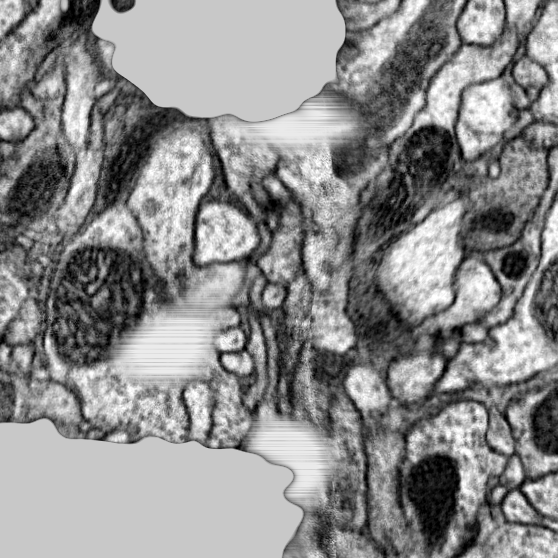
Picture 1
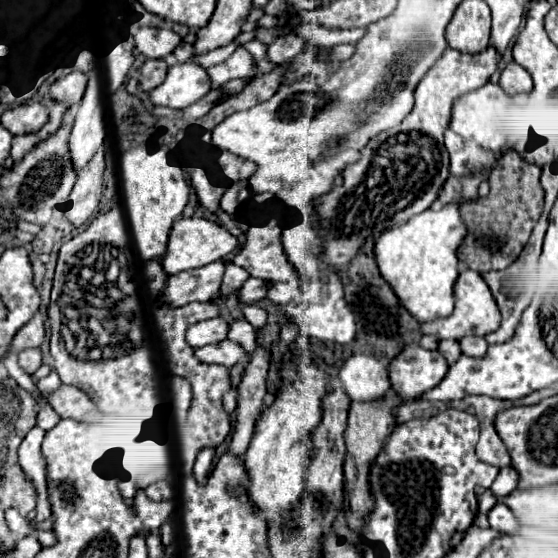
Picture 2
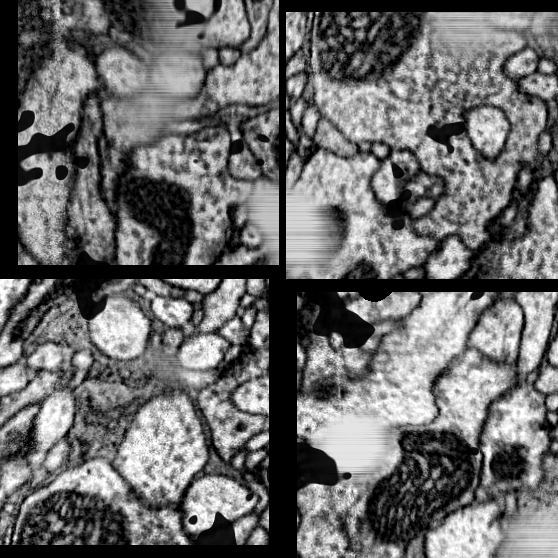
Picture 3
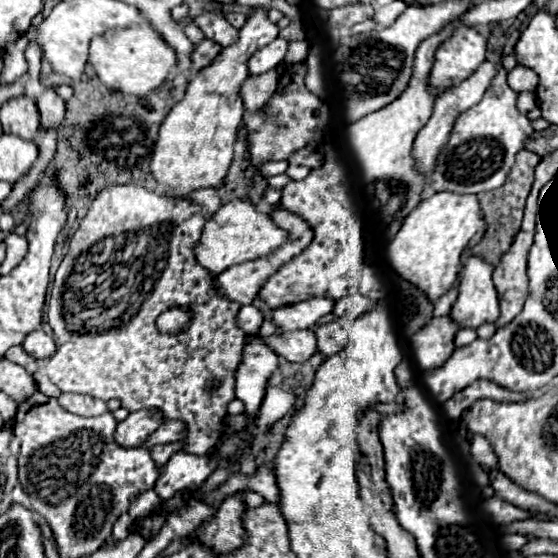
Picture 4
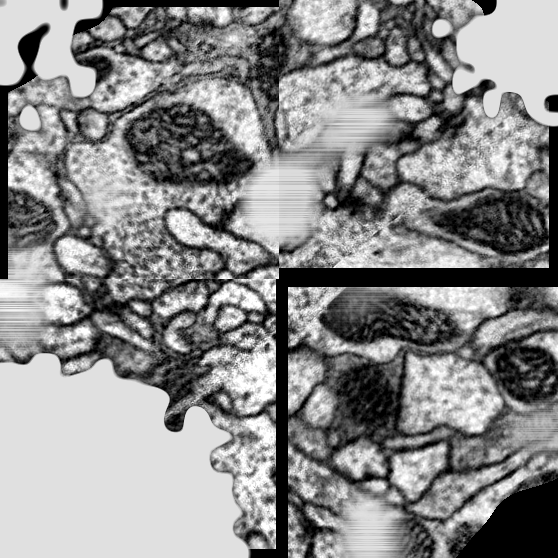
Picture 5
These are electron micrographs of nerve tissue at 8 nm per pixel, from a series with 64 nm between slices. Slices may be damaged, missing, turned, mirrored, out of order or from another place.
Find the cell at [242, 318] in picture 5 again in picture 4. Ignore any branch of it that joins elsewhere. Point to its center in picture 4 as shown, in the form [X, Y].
[296, 346]

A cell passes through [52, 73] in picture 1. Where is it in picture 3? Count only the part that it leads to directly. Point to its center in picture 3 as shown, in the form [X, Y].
[48, 356]

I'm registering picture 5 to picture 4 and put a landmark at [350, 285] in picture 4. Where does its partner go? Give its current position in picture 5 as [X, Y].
[303, 323]

